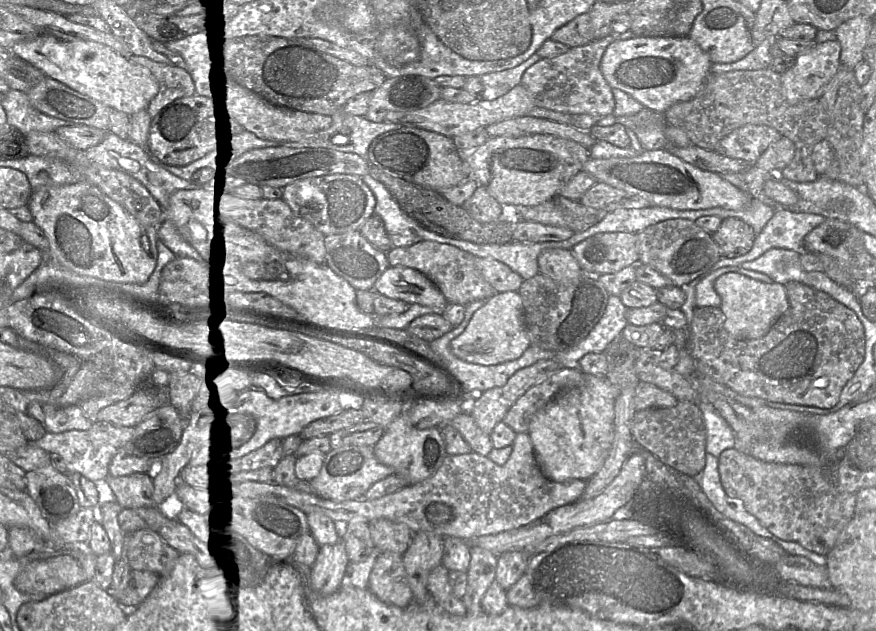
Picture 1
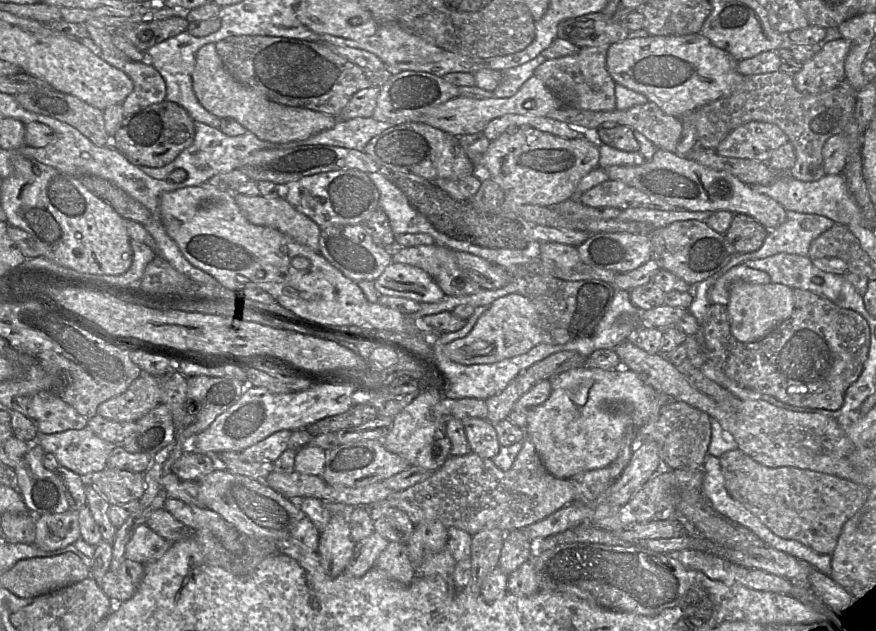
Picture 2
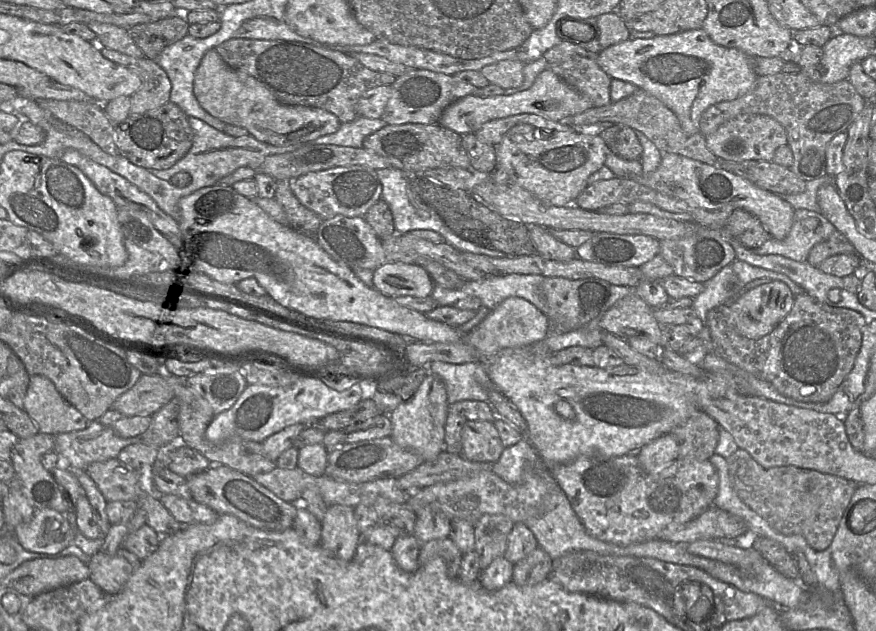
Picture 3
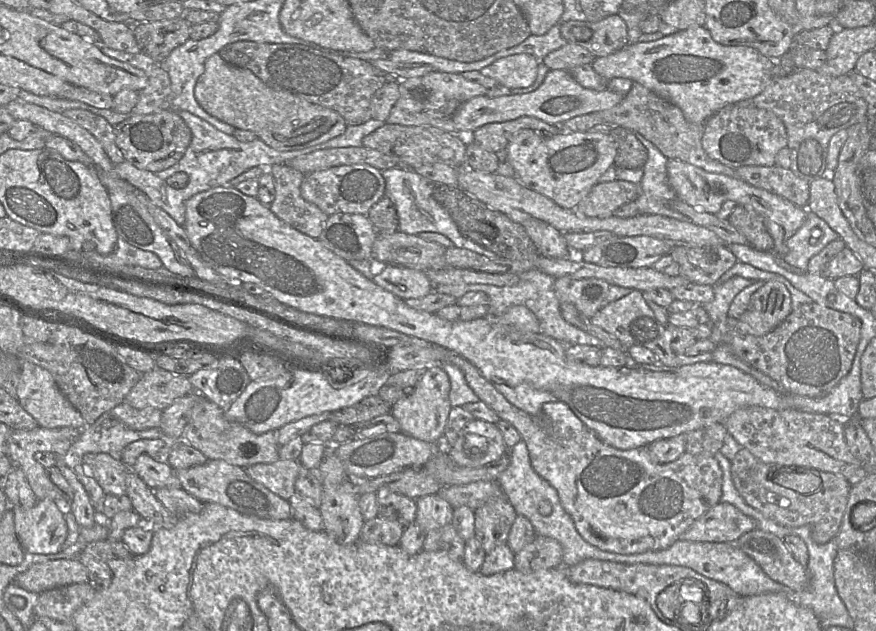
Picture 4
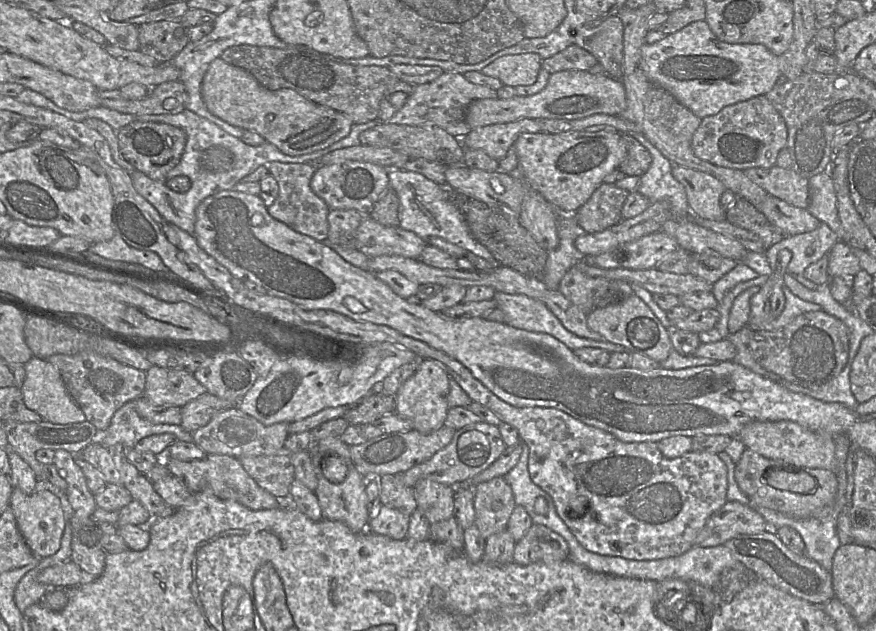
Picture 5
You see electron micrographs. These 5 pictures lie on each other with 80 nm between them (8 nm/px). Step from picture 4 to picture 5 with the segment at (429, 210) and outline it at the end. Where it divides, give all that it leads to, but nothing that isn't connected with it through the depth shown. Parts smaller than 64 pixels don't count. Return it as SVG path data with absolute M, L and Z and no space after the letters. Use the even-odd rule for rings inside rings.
M398 168L387 169L389 188L396 192L400 203L399 227L415 233L423 240L427 240L430 237L444 239L490 263L496 263L491 253L474 239L460 213L450 202L447 194L448 186L440 186L417 172Z

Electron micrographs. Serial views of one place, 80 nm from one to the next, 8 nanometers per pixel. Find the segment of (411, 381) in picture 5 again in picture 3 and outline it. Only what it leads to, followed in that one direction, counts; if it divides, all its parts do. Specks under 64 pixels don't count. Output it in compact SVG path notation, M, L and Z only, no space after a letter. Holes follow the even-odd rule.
M428 371L416 393L389 413L392 422L390 437L400 447L409 450L424 461L434 460L446 449L445 425L449 414L449 402L444 382Z

